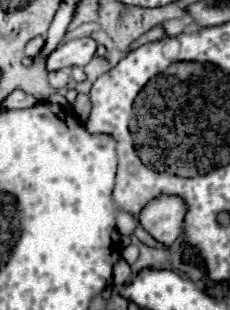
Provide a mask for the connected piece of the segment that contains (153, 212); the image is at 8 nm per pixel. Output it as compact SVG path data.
M160 194L142 208L138 220L158 242L172 246L184 232L184 216L186 204L180 196Z

